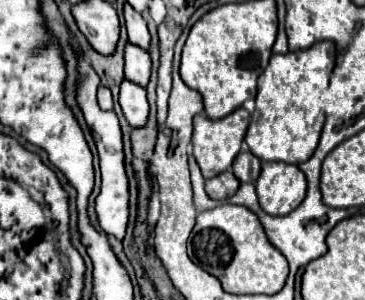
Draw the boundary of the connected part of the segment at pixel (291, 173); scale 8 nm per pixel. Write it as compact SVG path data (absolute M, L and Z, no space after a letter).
M263 162L263 170L255 186L261 208L271 216L293 212L307 192L305 174L299 166L285 162Z

